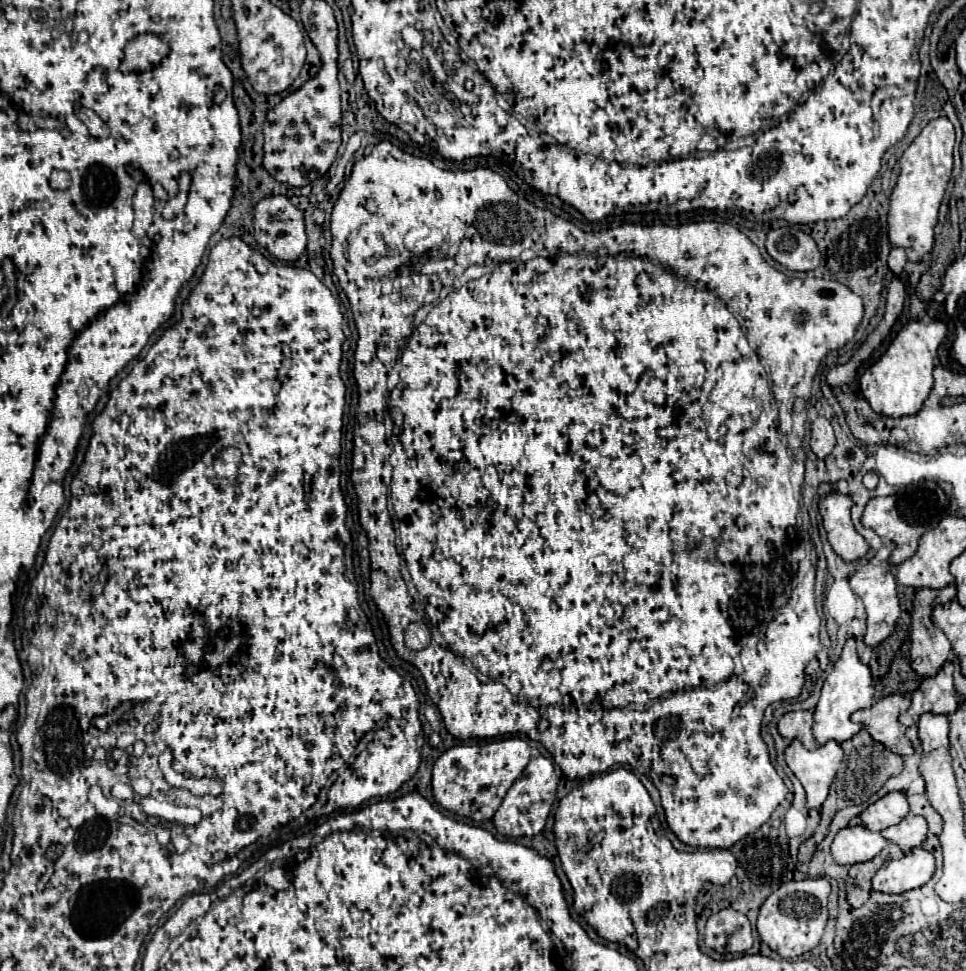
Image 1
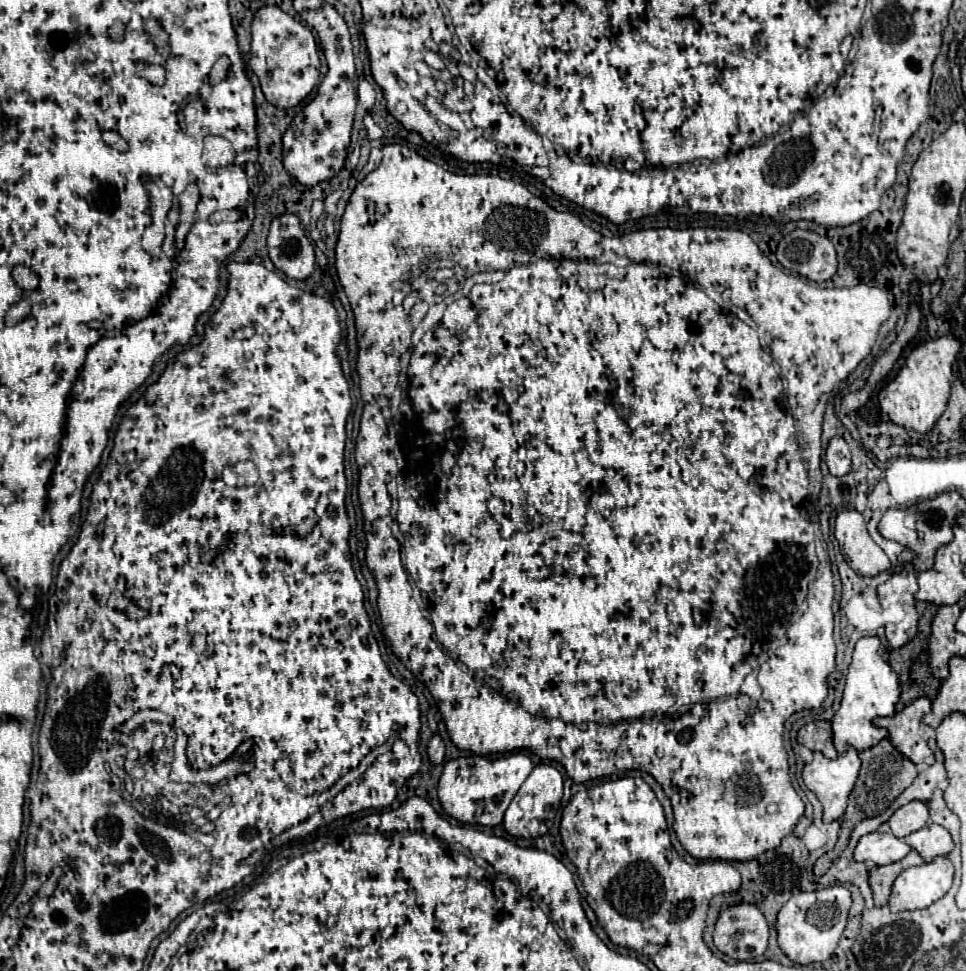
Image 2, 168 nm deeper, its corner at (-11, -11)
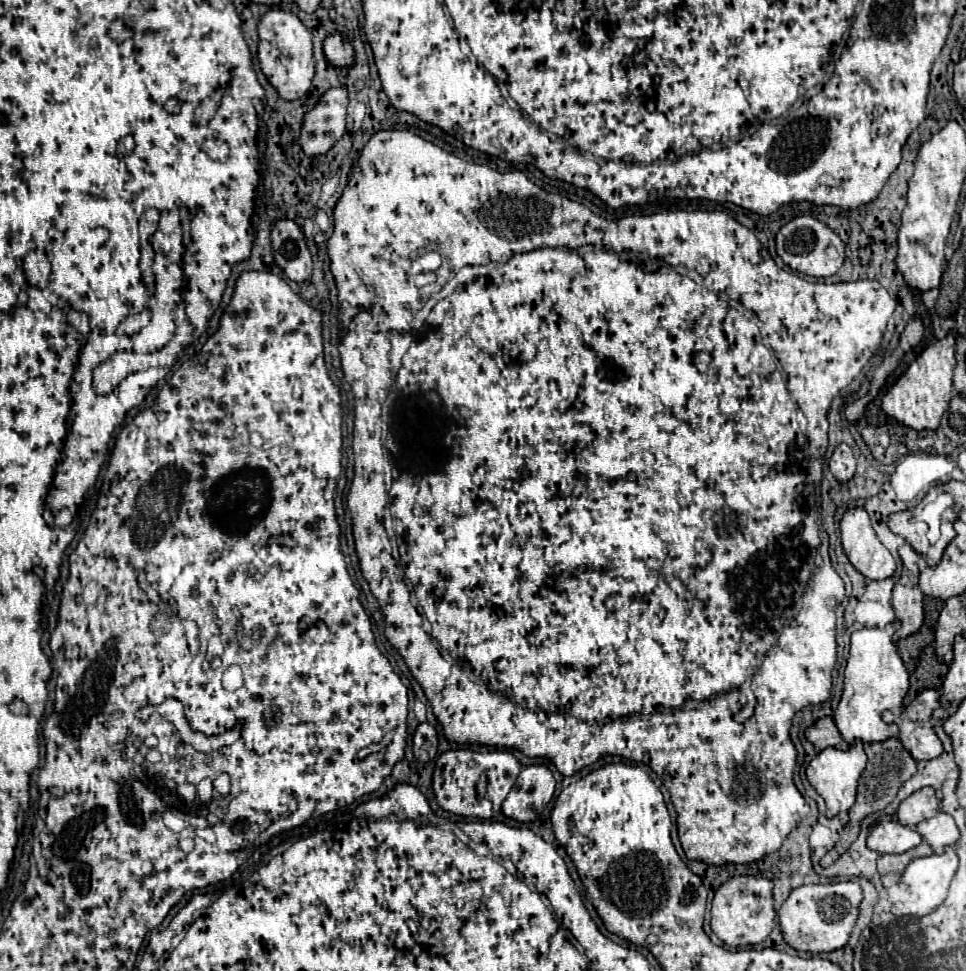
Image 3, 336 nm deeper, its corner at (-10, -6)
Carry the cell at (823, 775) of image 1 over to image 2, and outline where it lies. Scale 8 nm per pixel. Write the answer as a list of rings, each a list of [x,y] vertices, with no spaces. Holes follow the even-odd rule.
[[[848,749],[844,755],[840,755],[838,759],[828,759],[822,753],[814,753],[814,759],[810,763],[804,765],[802,771],[802,779],[806,783],[806,787],[820,799],[820,803],[824,805],[824,823],[832,823],[836,819],[840,819],[846,811],[848,805],[848,795],[858,779],[858,771],[860,771],[860,757],[856,749]]]

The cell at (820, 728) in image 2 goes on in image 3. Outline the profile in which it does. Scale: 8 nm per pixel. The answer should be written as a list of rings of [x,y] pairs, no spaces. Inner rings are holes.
[[[821,718],[817,720],[813,726],[809,726],[805,730],[805,738],[817,748],[817,750],[823,750],[823,748],[839,748],[839,750],[847,750],[849,746],[845,744],[845,740],[841,738],[833,718]]]

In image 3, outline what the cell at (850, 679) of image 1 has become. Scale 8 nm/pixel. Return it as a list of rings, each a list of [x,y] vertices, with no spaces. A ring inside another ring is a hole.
[[[893,622],[885,628],[863,628],[851,634],[851,650],[845,668],[843,696],[833,714],[833,720],[847,744],[853,744],[855,740],[869,744],[883,742],[891,736],[897,736],[899,732],[895,724],[885,724],[881,720],[883,710],[891,710],[895,716],[901,712],[903,698],[909,690],[909,674],[891,640],[897,626],[899,624]]]

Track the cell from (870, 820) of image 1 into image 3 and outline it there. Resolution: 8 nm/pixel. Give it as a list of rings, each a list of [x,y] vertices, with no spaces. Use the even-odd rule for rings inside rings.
[[[921,788],[899,804],[897,822],[913,828],[923,820],[933,818],[939,812],[937,804],[939,804],[939,800],[937,800],[935,790],[933,788]]]

